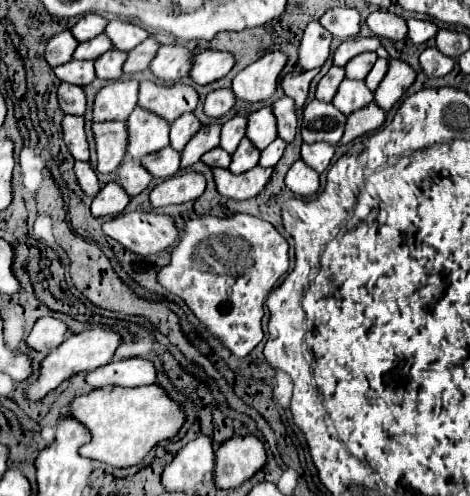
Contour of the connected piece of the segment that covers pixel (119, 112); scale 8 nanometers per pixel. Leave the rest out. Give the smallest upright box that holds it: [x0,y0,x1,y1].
[93,80,137,122]

